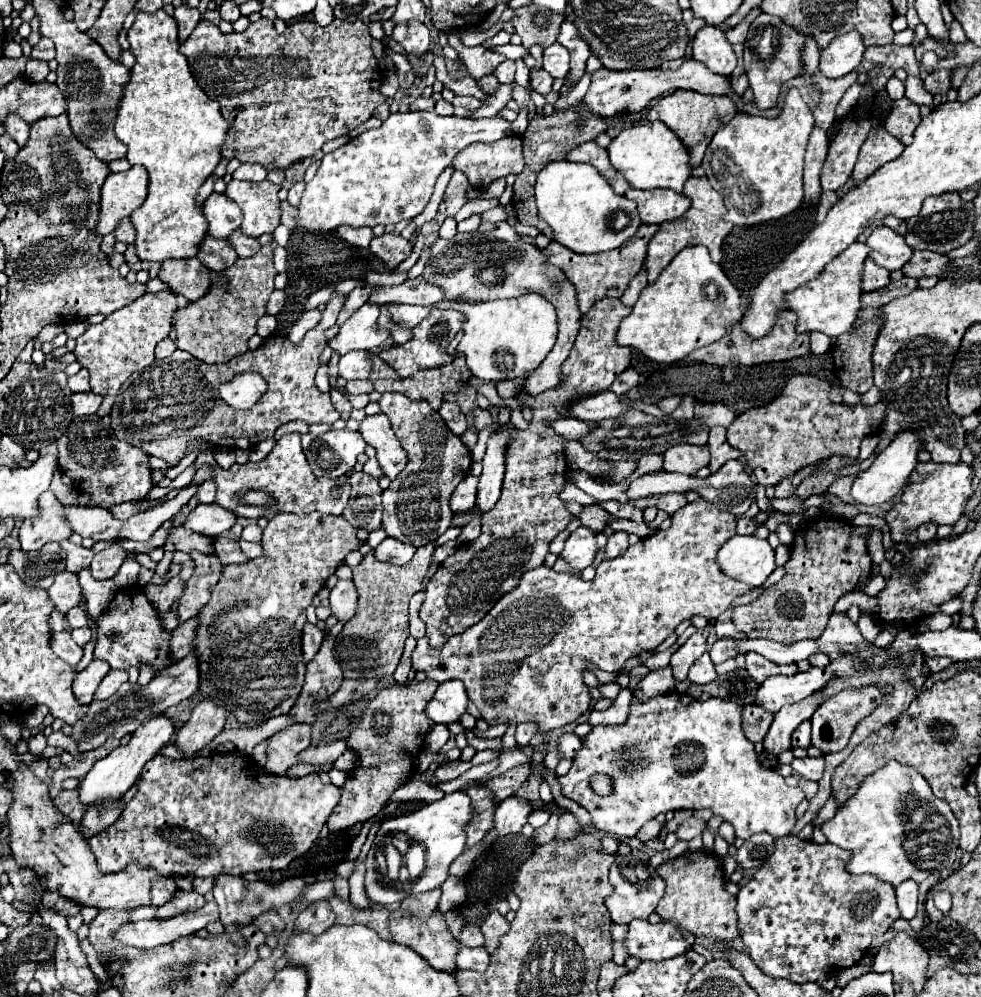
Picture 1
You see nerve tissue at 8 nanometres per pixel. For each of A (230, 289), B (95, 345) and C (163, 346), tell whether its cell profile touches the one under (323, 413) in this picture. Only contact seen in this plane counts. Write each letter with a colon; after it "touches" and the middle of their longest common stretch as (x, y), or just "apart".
A: touches (210, 363)
B: touches (132, 374)
C: touches (166, 357)

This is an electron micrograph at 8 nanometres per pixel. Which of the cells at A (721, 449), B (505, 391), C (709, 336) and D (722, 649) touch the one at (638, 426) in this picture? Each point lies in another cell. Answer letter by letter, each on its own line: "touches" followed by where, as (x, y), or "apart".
A: touches (708, 435)
B: apart
C: apart
D: apart

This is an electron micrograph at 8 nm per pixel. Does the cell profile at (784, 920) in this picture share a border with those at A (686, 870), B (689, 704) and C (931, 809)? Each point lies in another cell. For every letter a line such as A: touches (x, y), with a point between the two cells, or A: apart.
A: touches (736, 916)
B: touches (783, 836)
C: touches (862, 873)

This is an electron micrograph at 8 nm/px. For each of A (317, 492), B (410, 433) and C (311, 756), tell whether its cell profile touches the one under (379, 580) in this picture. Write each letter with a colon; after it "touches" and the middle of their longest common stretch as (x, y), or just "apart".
A: apart
B: touches (425, 544)
C: apart

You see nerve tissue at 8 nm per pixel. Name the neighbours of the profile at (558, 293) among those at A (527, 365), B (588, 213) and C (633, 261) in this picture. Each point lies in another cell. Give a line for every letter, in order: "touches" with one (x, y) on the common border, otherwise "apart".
A: touches (548, 302)
B: apart
C: touches (565, 277)

